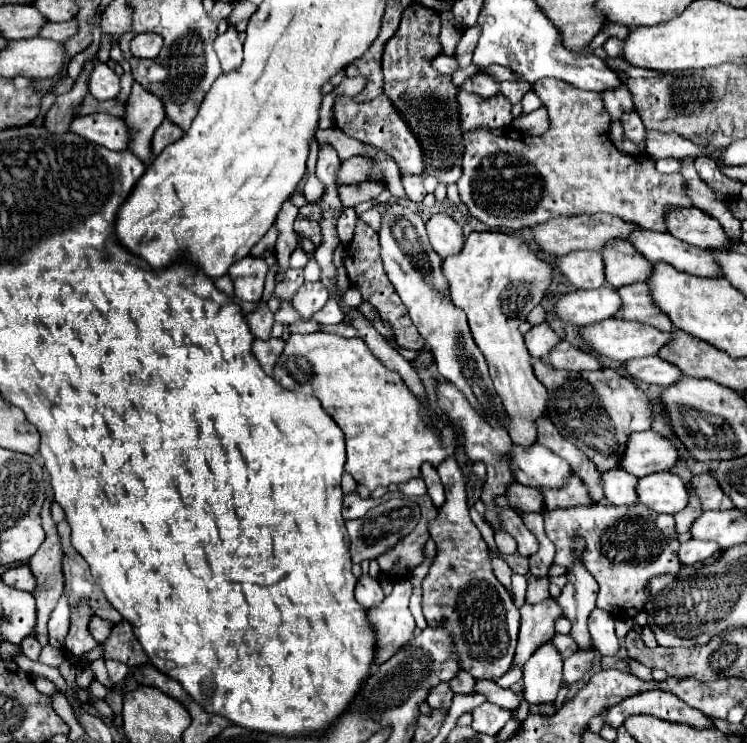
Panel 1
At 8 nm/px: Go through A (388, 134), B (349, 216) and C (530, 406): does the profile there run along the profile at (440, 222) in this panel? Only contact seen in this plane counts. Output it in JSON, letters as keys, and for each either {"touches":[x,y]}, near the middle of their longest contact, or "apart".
{"A":"apart","B":"apart","C":{"touches":[457,252]}}

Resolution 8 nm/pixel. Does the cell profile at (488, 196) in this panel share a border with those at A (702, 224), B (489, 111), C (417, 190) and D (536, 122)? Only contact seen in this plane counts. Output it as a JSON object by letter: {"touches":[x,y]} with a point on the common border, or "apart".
{"A":{"touches":[667,212]},"B":{"touches":[488,127]},"C":"apart","D":{"touches":[533,134]}}

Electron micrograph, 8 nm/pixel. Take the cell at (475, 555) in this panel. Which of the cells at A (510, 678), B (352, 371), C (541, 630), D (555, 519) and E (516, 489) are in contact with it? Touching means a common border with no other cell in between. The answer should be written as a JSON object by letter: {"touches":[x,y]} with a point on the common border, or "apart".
{"A":{"touches":[505,673]},"B":{"touches":[444,459]},"C":{"touches":[517,637]},"D":"apart","E":"apart"}

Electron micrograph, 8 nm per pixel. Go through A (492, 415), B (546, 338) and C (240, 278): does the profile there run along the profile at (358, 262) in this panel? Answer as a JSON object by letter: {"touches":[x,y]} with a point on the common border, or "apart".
{"A":{"touches":[397,292]},"B":"apart","C":"apart"}

